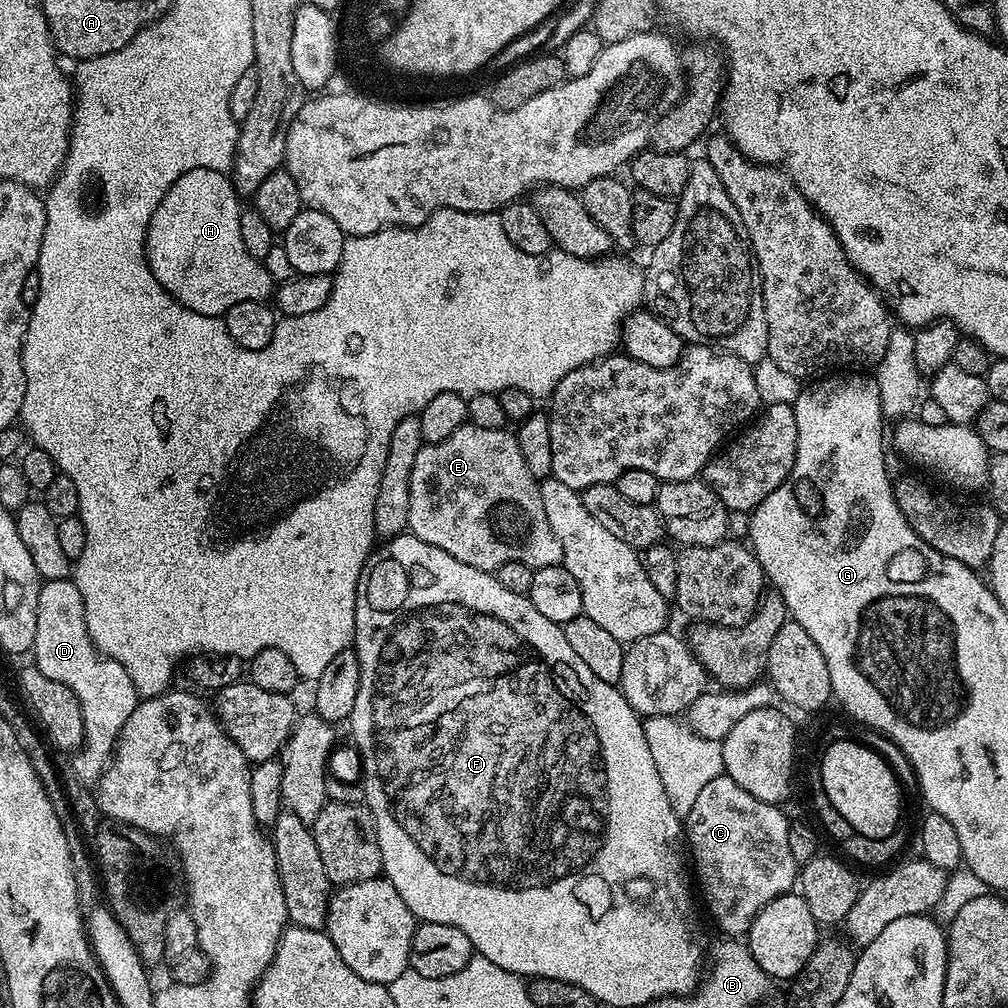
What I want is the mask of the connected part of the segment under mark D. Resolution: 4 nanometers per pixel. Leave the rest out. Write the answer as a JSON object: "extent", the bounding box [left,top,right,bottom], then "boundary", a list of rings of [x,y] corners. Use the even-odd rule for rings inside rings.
{"extent":[30,579,138,781],"boundary":[[[75,579],[46,580],[38,594],[38,630],[34,630],[34,642],[30,649],[36,655],[34,667],[46,678],[62,682],[78,698],[84,718],[84,742],[71,757],[72,772],[80,780],[99,781],[109,760],[114,755],[114,745],[120,731],[126,726],[130,714],[134,714],[138,693],[130,674],[114,658],[96,649],[86,628],[82,594]]]}

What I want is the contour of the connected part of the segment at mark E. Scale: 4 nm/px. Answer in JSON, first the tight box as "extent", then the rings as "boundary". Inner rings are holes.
{"extent":[407,423,563,573],"boundary":[[[466,423],[442,442],[422,444],[410,470],[407,531],[483,572],[495,573],[510,562],[535,570],[560,564],[563,558],[562,546],[543,510],[540,485],[526,470],[515,435],[504,428],[482,430],[482,426]]]}

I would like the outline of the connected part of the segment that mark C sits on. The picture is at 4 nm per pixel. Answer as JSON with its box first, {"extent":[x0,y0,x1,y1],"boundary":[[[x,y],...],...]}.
{"extent":[682,775,798,938],"boundary":[[[722,775],[698,794],[690,814],[683,817],[682,832],[686,844],[692,847],[690,864],[694,869],[694,880],[700,883],[704,904],[712,920],[725,932],[725,937],[740,938],[748,933],[752,919],[774,898],[789,895],[798,884],[798,863],[790,850],[790,820],[784,817],[783,807],[759,801],[753,794],[734,782],[734,778]]]}

